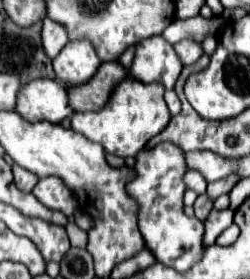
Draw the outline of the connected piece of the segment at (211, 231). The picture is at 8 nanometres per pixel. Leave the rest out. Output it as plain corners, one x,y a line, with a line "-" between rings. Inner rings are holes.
212,209
212,213
208,215
204,227
206,227
206,233
204,233
204,245
214,245
216,237
232,225
232,217
234,217
234,211
232,209

